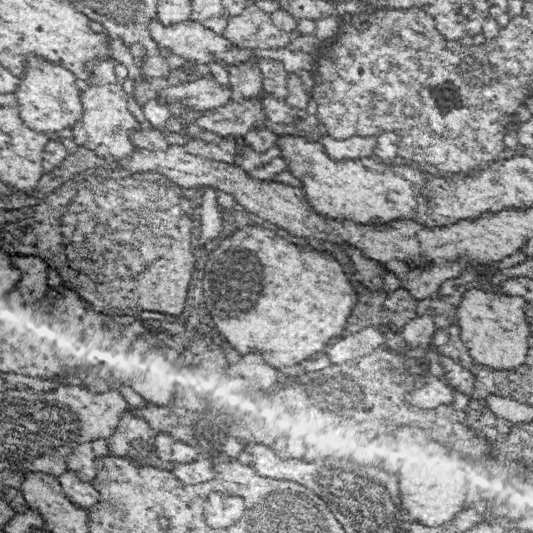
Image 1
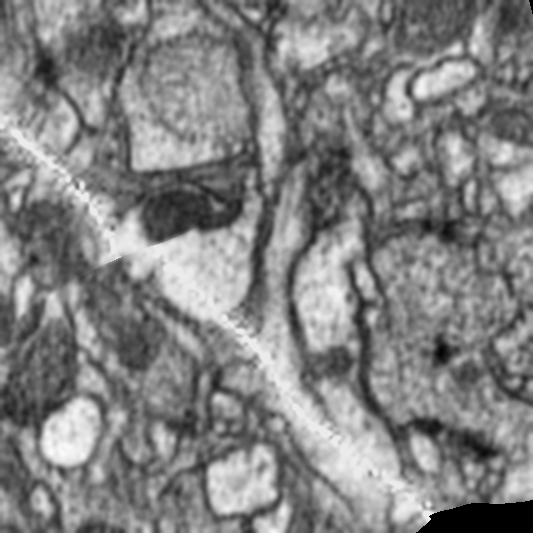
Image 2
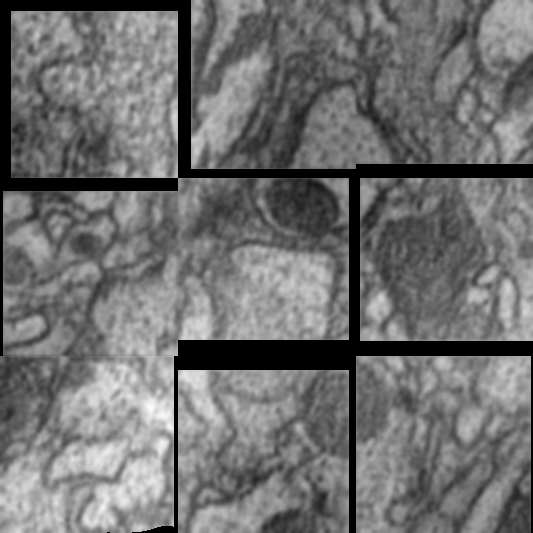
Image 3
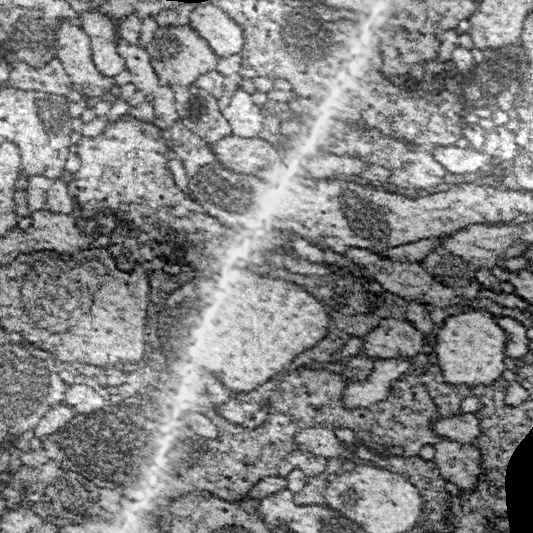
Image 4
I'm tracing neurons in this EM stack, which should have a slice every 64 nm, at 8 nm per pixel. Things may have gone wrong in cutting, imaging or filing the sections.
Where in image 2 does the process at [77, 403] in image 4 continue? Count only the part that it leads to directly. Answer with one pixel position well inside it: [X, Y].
[81, 154]

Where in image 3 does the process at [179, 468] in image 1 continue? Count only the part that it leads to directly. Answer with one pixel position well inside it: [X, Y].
[507, 312]

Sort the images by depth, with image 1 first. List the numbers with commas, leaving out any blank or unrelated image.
1, 2, 3, 4

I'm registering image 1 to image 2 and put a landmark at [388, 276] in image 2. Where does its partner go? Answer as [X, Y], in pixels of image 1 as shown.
[355, 124]

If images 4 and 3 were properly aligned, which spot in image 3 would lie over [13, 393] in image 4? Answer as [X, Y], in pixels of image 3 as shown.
[361, 397]

